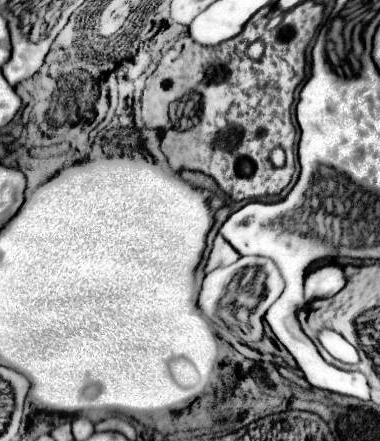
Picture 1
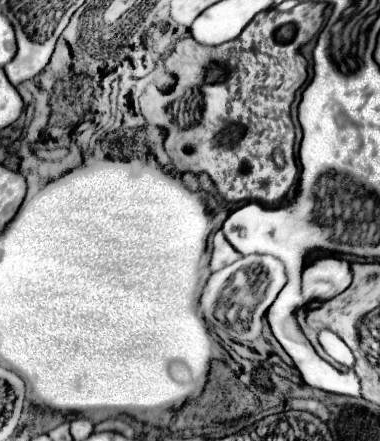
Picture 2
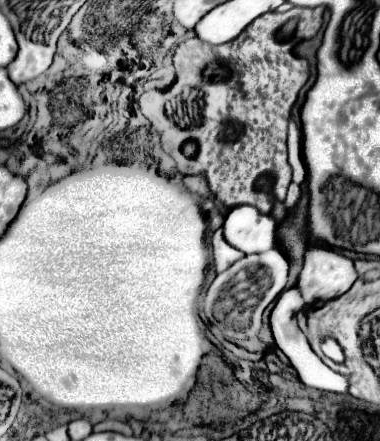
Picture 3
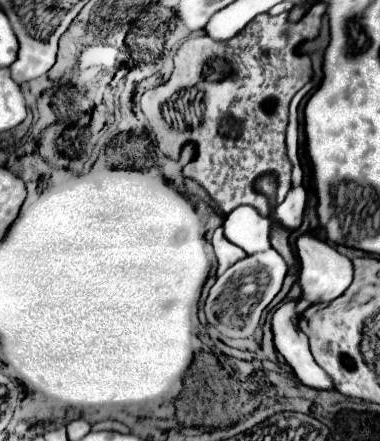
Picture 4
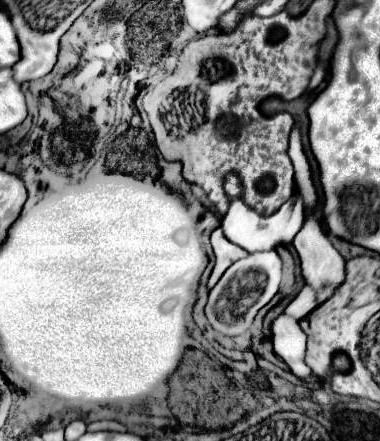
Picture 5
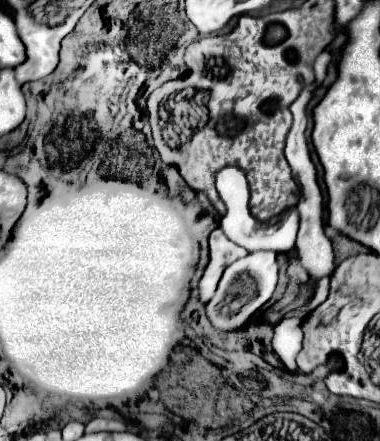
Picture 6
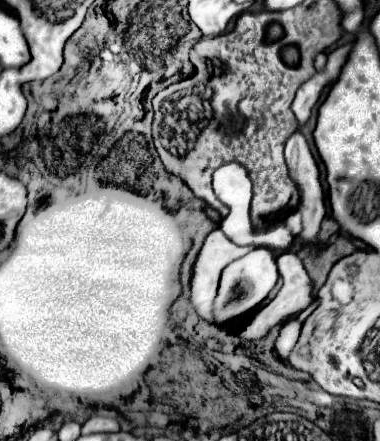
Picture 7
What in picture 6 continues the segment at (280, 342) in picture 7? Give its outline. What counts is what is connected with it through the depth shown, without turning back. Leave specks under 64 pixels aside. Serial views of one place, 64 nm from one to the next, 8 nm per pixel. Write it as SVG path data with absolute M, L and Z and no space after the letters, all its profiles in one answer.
M282 318L274 326L272 348L290 372L298 372L296 356L302 350L302 338L304 338L304 334L302 334L302 328L300 328L300 320Z

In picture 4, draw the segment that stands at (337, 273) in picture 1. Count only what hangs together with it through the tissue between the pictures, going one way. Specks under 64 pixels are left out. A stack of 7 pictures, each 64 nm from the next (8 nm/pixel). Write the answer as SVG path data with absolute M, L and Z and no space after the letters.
M304 234L296 238L296 248L300 254L302 270L300 270L300 288L302 288L302 298L308 300L310 304L314 302L330 302L338 298L354 280L354 266L352 260L348 260L344 254L340 254L336 248L326 244L324 240Z

